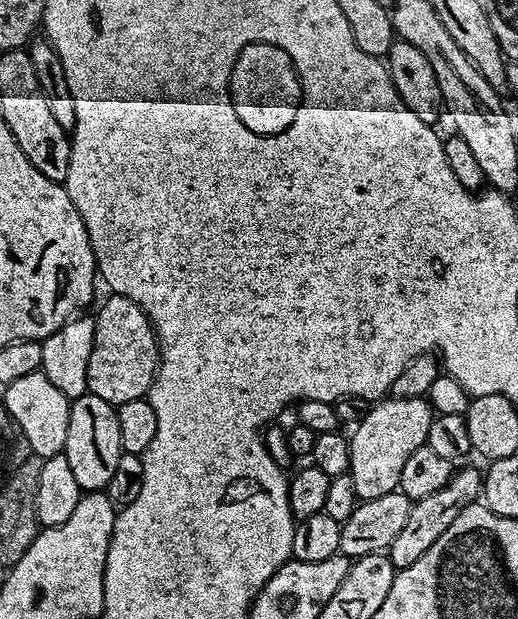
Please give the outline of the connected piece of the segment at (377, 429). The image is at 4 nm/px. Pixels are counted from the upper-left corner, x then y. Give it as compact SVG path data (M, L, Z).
M386 396L374 406L377 407L370 414L362 416L357 431L348 435L351 448L348 474L354 478L355 492L362 502L375 500L375 496L387 496L400 487L403 464L407 464L415 448L425 445L435 417L433 407L425 398Z

